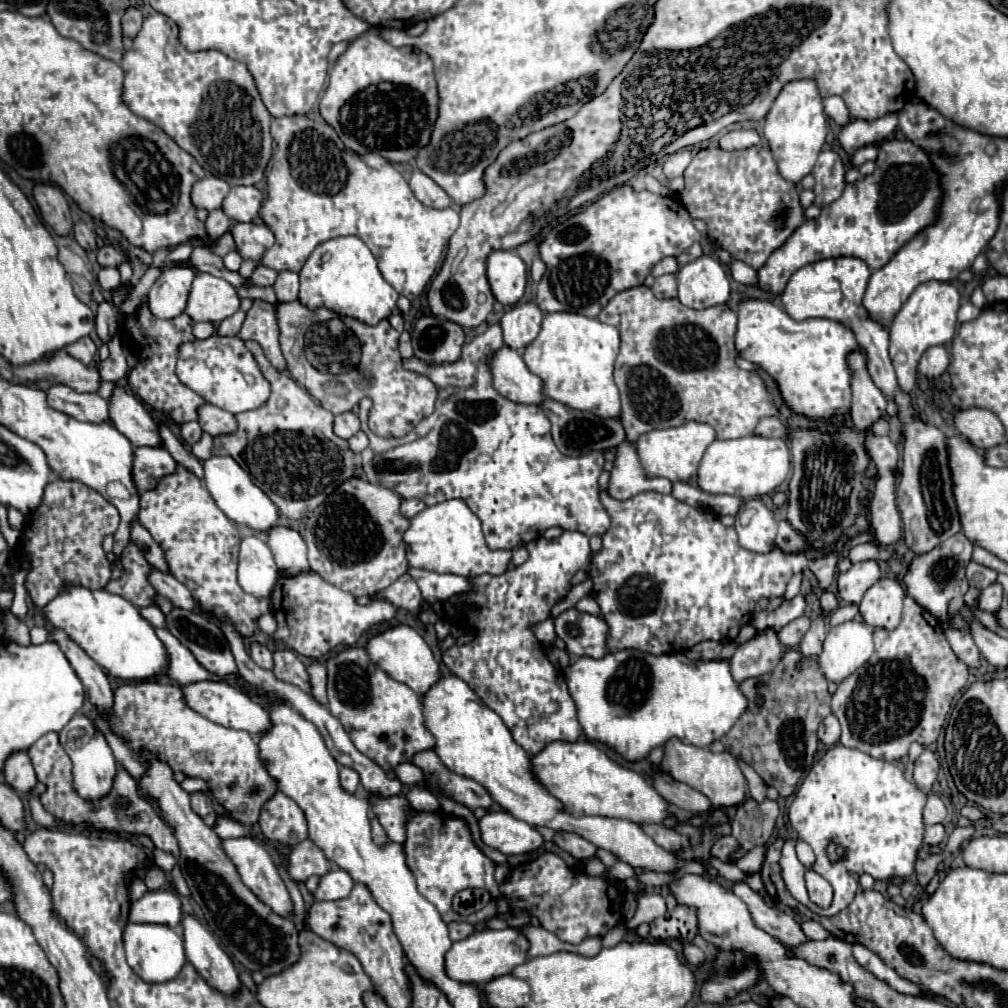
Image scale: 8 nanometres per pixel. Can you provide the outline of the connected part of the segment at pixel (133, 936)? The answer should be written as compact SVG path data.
M130 922L124 928L124 948L130 968L144 982L168 982L174 980L180 968L186 964L184 940L170 926L164 924L134 924Z

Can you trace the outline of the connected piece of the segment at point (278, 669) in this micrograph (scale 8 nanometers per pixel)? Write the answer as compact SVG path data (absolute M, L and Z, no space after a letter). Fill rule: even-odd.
M274 650L274 676L286 684L294 684L306 694L312 694L308 670L292 650Z

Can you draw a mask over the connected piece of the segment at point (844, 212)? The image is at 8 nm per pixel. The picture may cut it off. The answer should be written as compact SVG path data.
M884 140L880 144L874 174L854 184L846 184L836 202L822 208L818 218L806 220L788 242L768 258L766 266L758 270L758 286L772 294L782 294L798 268L822 258L856 256L872 270L880 270L912 236L934 222L938 202L938 174L932 170L924 150L910 140Z

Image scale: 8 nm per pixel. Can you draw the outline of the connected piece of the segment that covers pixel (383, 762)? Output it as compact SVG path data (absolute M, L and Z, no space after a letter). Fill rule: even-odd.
M348 648L330 658L326 666L328 666L328 708L332 716L340 720L350 740L362 754L366 754L384 770L392 770L396 764L412 760L414 754L434 748L434 736L426 728L420 696L406 684L390 678L378 664L370 660L364 648Z

